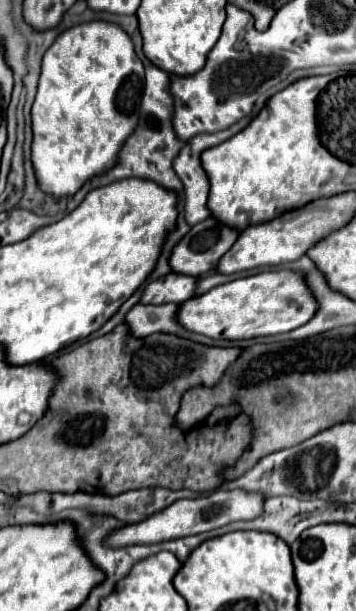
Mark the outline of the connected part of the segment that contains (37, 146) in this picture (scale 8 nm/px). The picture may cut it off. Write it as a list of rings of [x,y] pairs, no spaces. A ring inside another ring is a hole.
[[[88,22],[62,32],[46,50],[42,74],[32,106],[32,166],[42,192],[58,198],[72,196],[78,188],[118,164],[122,144],[138,126],[138,106],[144,86],[144,66],[128,34],[108,22]]]

